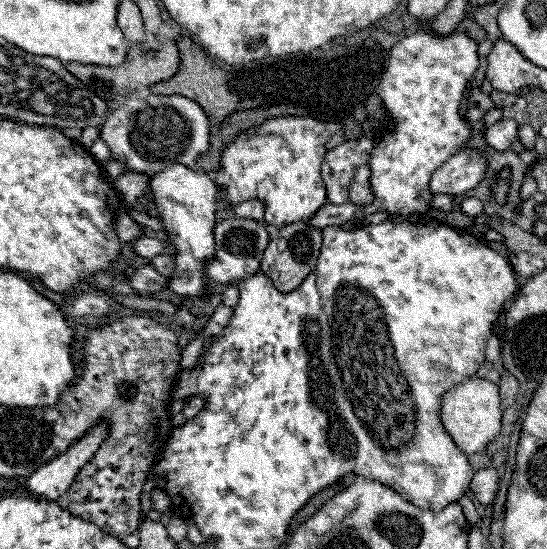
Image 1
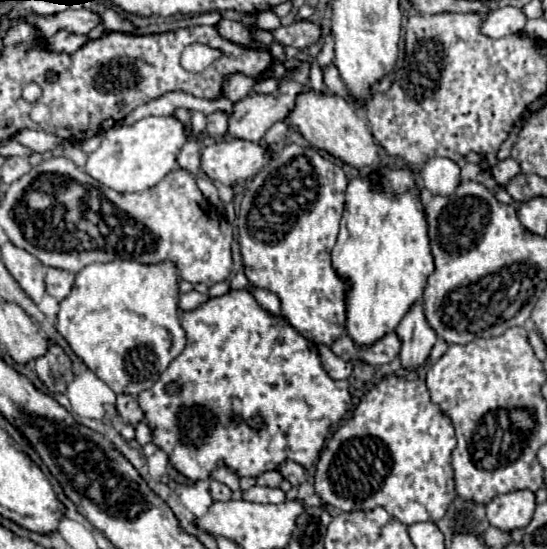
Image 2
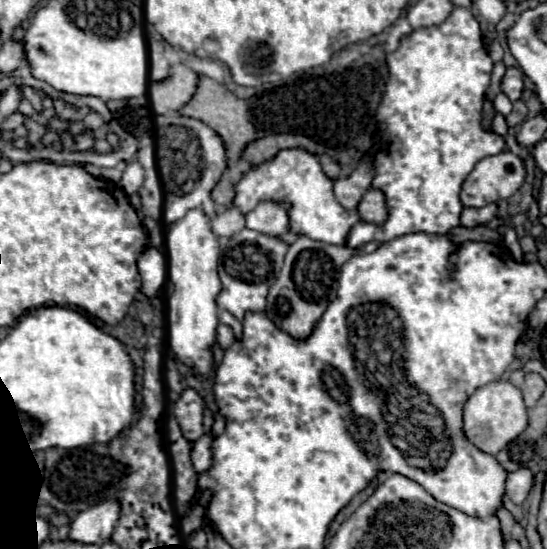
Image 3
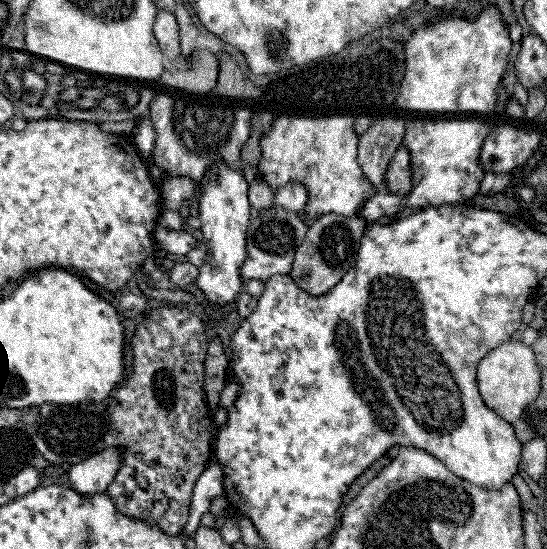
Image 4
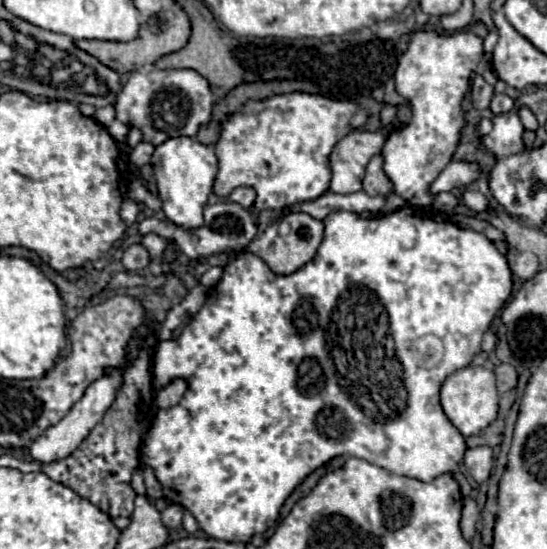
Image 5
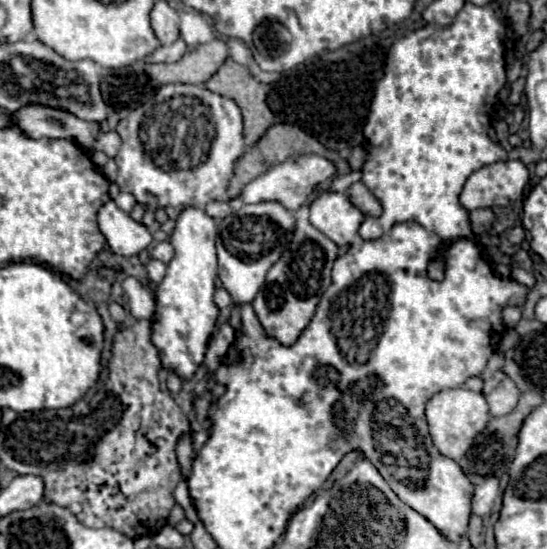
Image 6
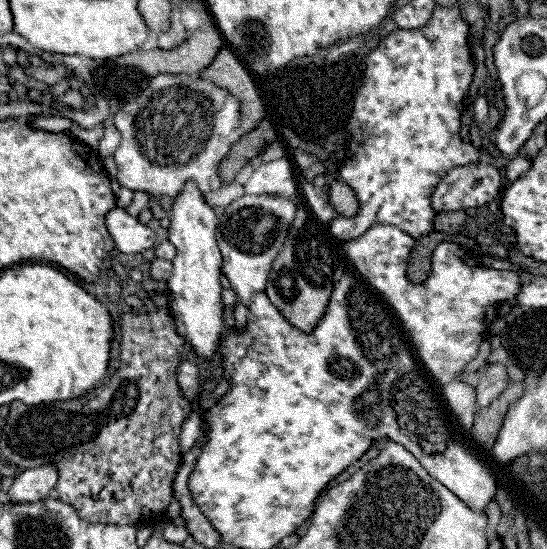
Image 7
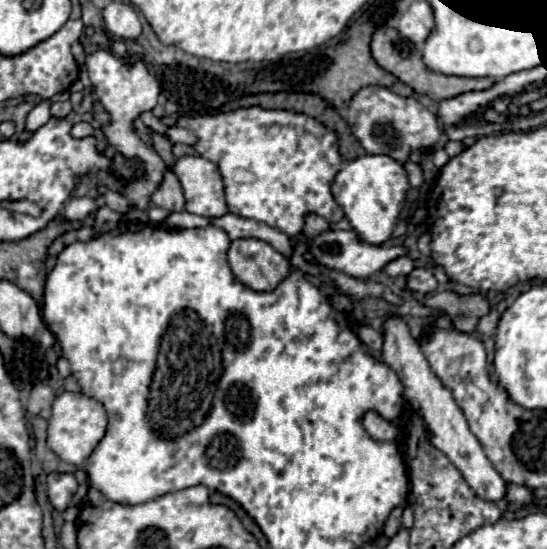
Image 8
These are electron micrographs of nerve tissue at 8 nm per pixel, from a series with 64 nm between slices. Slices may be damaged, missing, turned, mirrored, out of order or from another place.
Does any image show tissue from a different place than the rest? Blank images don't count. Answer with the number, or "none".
2

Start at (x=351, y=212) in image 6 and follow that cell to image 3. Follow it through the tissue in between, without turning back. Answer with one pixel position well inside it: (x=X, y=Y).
(x=294, y=176)

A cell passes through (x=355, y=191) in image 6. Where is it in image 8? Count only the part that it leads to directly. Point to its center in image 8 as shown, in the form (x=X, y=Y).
(x=169, y=197)

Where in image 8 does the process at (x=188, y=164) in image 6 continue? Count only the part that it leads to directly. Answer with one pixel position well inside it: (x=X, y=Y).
(x=384, y=122)

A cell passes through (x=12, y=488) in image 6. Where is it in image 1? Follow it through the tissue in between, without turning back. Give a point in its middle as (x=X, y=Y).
(x=52, y=480)

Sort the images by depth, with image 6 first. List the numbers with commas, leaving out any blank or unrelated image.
6, 7, 3, 4, 1, 5, 8

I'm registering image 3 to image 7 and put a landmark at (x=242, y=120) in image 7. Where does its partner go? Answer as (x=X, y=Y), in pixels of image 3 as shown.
(x=232, y=153)

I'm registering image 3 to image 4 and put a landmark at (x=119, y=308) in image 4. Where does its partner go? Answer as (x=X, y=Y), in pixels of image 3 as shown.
(x=120, y=345)

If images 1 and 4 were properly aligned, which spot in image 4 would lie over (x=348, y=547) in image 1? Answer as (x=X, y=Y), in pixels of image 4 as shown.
(x=396, y=524)

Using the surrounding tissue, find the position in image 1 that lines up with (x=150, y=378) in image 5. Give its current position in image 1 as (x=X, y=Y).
(x=164, y=399)

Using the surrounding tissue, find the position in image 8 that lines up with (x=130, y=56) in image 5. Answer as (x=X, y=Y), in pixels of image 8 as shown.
(x=428, y=85)

